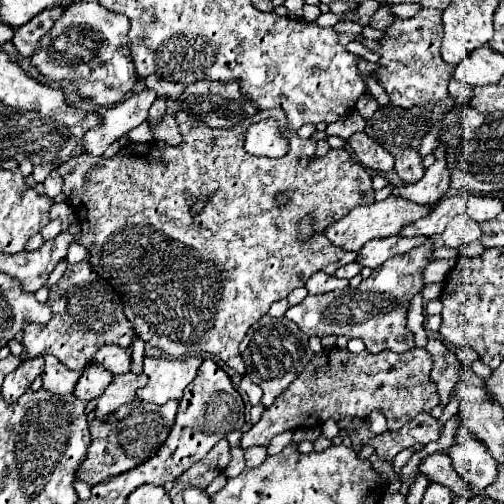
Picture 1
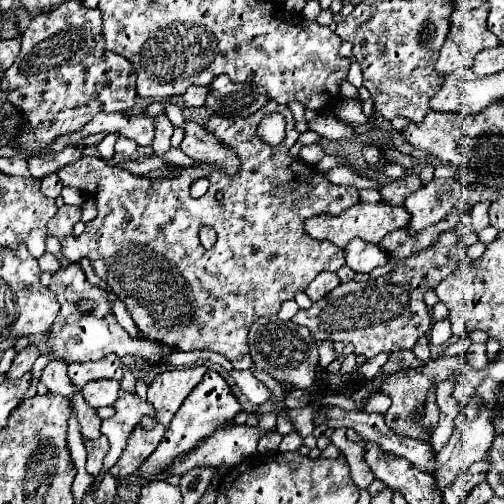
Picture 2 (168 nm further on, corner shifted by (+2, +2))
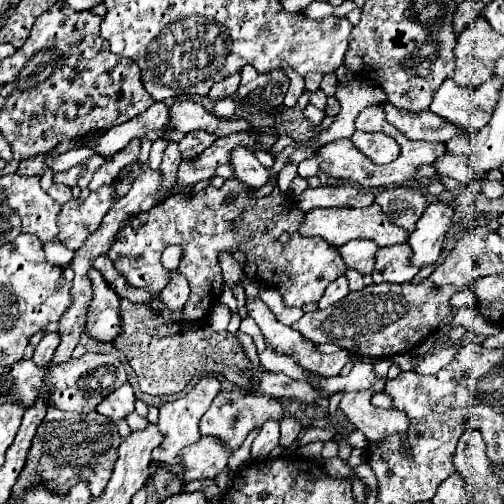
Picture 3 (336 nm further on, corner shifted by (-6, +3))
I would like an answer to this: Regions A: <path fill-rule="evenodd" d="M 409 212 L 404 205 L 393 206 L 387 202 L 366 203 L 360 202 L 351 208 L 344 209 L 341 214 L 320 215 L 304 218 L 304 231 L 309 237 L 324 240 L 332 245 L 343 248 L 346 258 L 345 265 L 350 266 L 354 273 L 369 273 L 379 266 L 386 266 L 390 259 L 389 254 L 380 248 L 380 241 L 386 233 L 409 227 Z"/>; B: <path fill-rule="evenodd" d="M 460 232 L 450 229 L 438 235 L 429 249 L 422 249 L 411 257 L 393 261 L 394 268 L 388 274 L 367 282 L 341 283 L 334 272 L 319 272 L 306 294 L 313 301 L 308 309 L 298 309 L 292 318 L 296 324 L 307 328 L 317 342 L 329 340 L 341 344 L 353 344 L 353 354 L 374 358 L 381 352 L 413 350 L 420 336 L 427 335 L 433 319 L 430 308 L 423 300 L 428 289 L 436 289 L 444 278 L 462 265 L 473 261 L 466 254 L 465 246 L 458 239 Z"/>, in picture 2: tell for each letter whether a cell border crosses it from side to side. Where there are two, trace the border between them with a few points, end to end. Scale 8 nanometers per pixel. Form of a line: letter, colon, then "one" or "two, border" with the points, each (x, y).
A: two, border (378, 244), (360, 238), (353, 238), (344, 248)
B: two, border (341, 283), (327, 293), (313, 302)

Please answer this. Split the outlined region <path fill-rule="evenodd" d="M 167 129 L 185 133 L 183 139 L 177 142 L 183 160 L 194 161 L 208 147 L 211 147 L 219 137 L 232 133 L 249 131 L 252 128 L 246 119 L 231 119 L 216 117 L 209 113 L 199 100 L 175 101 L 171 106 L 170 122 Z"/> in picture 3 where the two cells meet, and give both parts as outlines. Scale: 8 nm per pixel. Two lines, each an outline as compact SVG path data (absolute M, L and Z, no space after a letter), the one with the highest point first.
M199 100L175 101L171 106L170 122L167 129L188 133L195 129L203 129L215 133L218 138L232 133L249 131L252 128L246 119L231 119L216 117L209 113Z
M195 129L186 133L181 141L177 142L183 160L194 161L208 147L211 147L218 136L203 129Z

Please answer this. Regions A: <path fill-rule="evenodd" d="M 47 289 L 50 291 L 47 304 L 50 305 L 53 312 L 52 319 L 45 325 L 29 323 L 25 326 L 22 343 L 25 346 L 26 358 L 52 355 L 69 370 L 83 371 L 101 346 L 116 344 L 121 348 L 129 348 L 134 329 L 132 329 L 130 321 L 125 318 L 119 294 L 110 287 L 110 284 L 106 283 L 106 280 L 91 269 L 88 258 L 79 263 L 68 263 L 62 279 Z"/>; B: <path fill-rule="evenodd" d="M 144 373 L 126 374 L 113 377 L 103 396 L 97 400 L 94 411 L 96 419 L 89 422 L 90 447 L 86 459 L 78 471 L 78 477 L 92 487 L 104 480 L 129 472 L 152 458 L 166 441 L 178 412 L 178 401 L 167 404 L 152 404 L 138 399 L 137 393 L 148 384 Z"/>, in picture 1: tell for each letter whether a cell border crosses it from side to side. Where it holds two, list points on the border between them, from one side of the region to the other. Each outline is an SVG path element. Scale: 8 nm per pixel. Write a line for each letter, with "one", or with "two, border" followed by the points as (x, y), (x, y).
A: one
B: two, border (137, 399), (120, 406), (105, 420), (96, 419)

